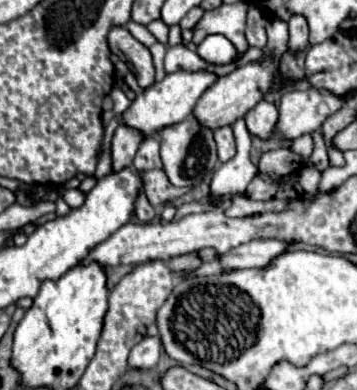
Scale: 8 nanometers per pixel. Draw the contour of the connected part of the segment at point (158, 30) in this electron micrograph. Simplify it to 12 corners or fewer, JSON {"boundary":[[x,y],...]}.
{"boundary":[[157,19],[147,29],[155,35],[159,43],[167,43],[167,27]]}

